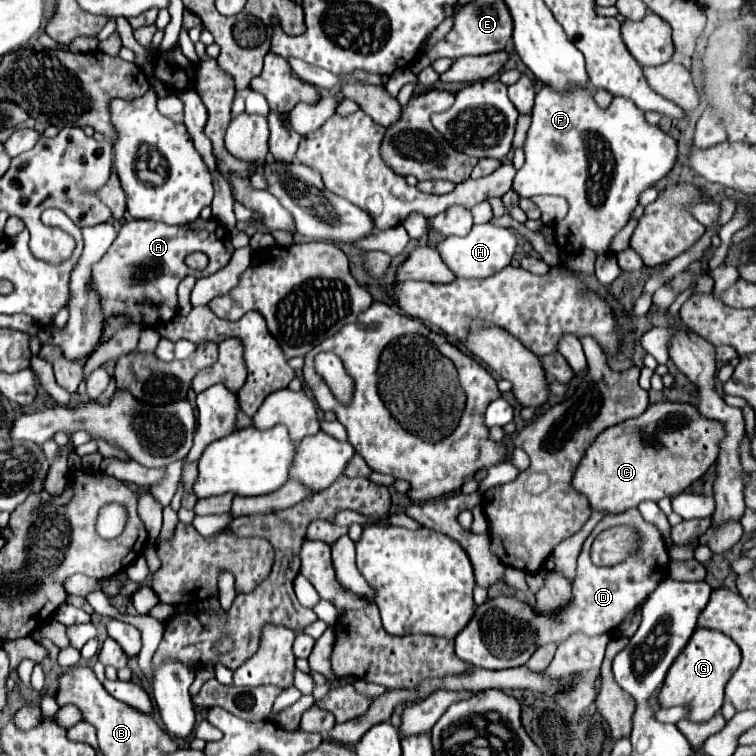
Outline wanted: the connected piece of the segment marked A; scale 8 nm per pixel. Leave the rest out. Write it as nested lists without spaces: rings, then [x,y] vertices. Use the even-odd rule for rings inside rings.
[[[138,219],[124,223],[110,251],[98,263],[92,265],[90,285],[100,295],[100,309],[104,319],[100,343],[108,343],[116,331],[132,323],[138,323],[142,327],[160,327],[168,323],[178,311],[178,295],[176,295],[178,283],[188,275],[200,279],[216,273],[230,261],[232,253],[234,247],[230,243],[230,231],[214,219],[208,221],[196,219],[192,225],[182,227],[172,227],[156,221],[138,221]],[[194,251],[202,251],[208,255],[210,263],[204,271],[194,271],[184,265],[184,257]],[[150,307],[156,309],[168,307],[168,313],[148,315]]]

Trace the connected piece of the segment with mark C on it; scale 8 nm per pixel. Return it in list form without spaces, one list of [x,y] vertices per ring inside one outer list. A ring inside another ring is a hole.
[[[670,401],[654,403],[640,417],[626,419],[602,431],[594,439],[572,477],[572,487],[588,499],[592,511],[604,511],[608,515],[624,513],[632,507],[638,507],[646,499],[660,501],[662,497],[674,497],[684,493],[710,469],[718,457],[718,439],[722,439],[722,423],[702,419],[694,405]]]

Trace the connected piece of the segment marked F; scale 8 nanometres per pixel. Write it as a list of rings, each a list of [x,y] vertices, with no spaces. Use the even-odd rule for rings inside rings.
[[[544,85],[536,93],[532,125],[524,141],[526,163],[514,177],[514,191],[520,197],[524,197],[524,193],[532,193],[530,197],[546,193],[564,197],[568,201],[568,215],[554,225],[554,243],[560,249],[564,249],[566,253],[576,253],[584,249],[590,249],[596,255],[608,253],[612,239],[624,229],[634,209],[638,207],[642,191],[646,191],[672,171],[678,159],[678,143],[674,139],[650,139],[652,127],[656,125],[648,125],[644,113],[638,111],[638,107],[630,103],[630,99],[614,97],[608,109],[600,109],[594,103],[592,91],[572,91],[568,97],[562,97]],[[626,129],[634,131],[634,135],[640,129],[642,133],[648,131],[648,137],[626,137]]]

